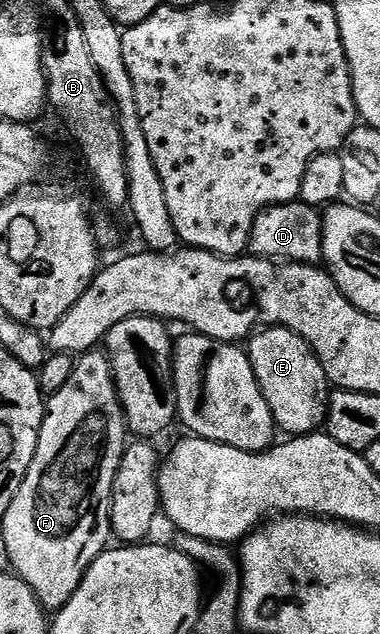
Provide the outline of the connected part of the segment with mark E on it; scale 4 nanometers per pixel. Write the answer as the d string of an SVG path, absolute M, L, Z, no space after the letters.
M264 327L252 334L246 345L246 352L254 367L254 375L262 387L262 395L266 395L266 403L270 403L277 430L284 432L285 429L285 434L288 435L303 435L317 432L327 422L330 382L318 355L312 350L310 343L302 339L302 335L289 329Z

